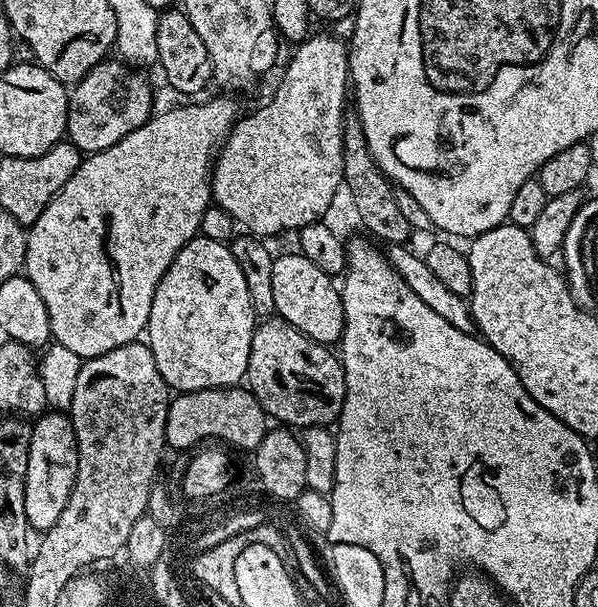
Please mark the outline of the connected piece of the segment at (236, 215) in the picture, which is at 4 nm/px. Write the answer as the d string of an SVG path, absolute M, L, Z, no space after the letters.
M333 34L327 36L309 35L303 42L295 45L296 53L292 56L292 61L288 64L288 69L284 72L284 77L280 80L280 85L276 88L276 93L272 96L269 104L261 106L257 112L241 115L233 124L228 139L224 141L219 149L218 155L214 160L212 169L212 198L215 207L226 210L228 215L232 217L237 225L240 224L241 229L247 230L251 235L257 238L269 238L268 236L276 236L279 232L288 232L298 230L307 224L315 224L323 221L324 216L328 212L328 207L336 200L336 191L341 191L344 183L344 147L342 146L342 134L344 133L344 117L346 109L344 109L344 92L349 91L350 77L348 74L348 44Z

